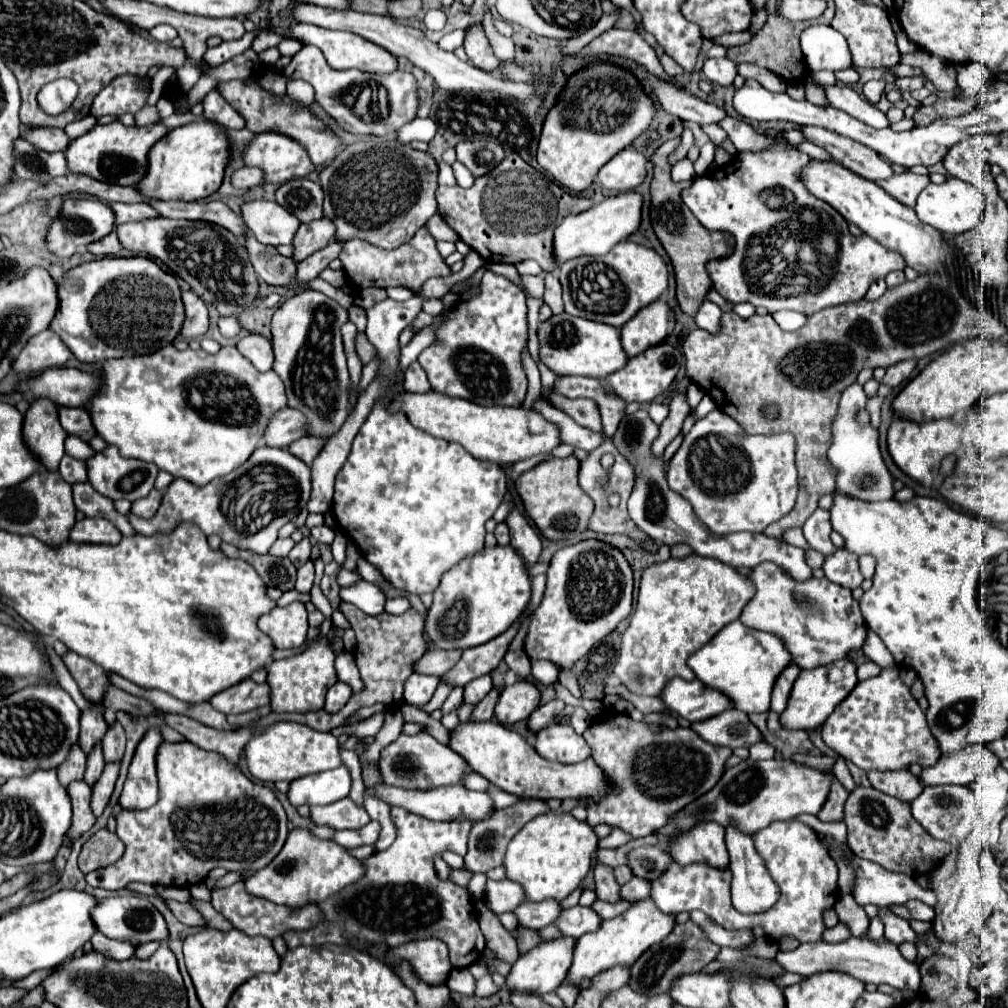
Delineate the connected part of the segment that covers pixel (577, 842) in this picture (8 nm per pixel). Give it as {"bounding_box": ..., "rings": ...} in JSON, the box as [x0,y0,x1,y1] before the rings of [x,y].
{"bounding_box":[503,813,597,901],"rings":[[[545,813],[531,819],[511,839],[503,859],[503,867],[507,879],[523,887],[525,901],[563,901],[569,893],[579,887],[581,879],[591,869],[591,859],[595,851],[597,835],[593,833],[593,827],[589,823],[577,821],[571,813]]]}

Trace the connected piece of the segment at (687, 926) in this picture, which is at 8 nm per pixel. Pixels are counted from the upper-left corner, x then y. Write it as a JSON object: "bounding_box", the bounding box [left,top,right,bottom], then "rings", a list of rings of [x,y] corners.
{"bounding_box":[631,919,721,995],"rings":[[[691,919],[687,923],[679,923],[675,925],[675,929],[667,935],[667,939],[663,939],[661,943],[655,943],[653,947],[649,947],[631,967],[631,989],[639,991],[643,995],[661,995],[667,993],[673,983],[675,977],[683,975],[683,973],[699,973],[707,963],[715,961],[719,955],[721,947],[711,943],[707,939],[707,935],[703,935],[703,929],[693,923]]]}

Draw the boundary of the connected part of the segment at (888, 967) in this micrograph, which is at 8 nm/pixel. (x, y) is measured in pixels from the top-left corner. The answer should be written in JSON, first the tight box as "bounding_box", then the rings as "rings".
{"bounding_box":[777,939,921,991],"rings":[[[847,939],[843,943],[801,943],[795,951],[777,951],[777,963],[789,971],[799,973],[803,977],[811,977],[815,973],[823,971],[843,971],[847,975],[855,975],[855,979],[863,979],[863,983],[887,983],[895,989],[909,989],[919,991],[921,977],[919,977],[919,965],[909,963],[903,959],[899,949],[889,941],[867,941],[867,939]]]}

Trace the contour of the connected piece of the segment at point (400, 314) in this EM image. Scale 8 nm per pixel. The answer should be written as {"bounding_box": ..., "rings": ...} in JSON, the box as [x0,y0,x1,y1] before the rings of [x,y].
{"bounding_box":[365,297,425,373],"rings":[[[411,297],[403,303],[393,299],[383,299],[375,303],[375,307],[365,311],[367,317],[367,339],[377,347],[377,357],[383,357],[385,363],[381,365],[381,373],[393,373],[397,369],[397,357],[399,357],[399,335],[405,327],[411,325],[411,321],[421,311],[421,303],[425,299]]]}

